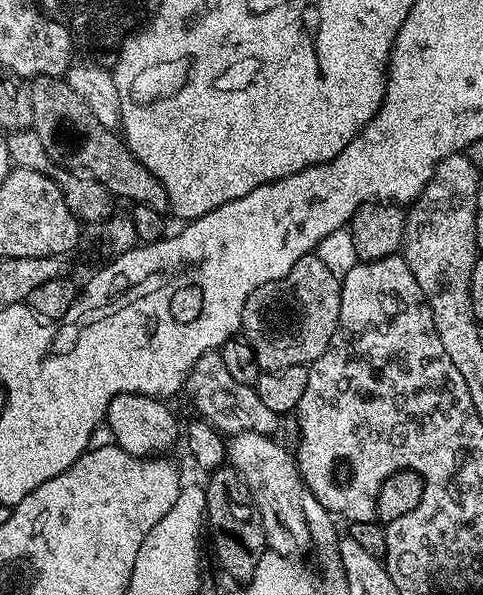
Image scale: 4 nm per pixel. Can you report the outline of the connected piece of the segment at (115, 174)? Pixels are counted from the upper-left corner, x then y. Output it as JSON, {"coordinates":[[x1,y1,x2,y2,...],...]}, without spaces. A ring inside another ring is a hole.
{"coordinates":[[37,78,31,84,28,96,32,102,30,129,38,135,39,140,45,145,45,150,55,152,56,134,59,133,60,127,69,127,70,130,76,131,77,137,84,142,84,147,78,148,72,155,73,164,71,163,71,166,77,172,98,181,115,198,122,197,133,204,149,204,155,212,163,215,171,210,165,186,134,157,116,131,110,131,104,125,99,124,98,117,95,117,90,110,90,105,86,105,86,101,63,78]]}

